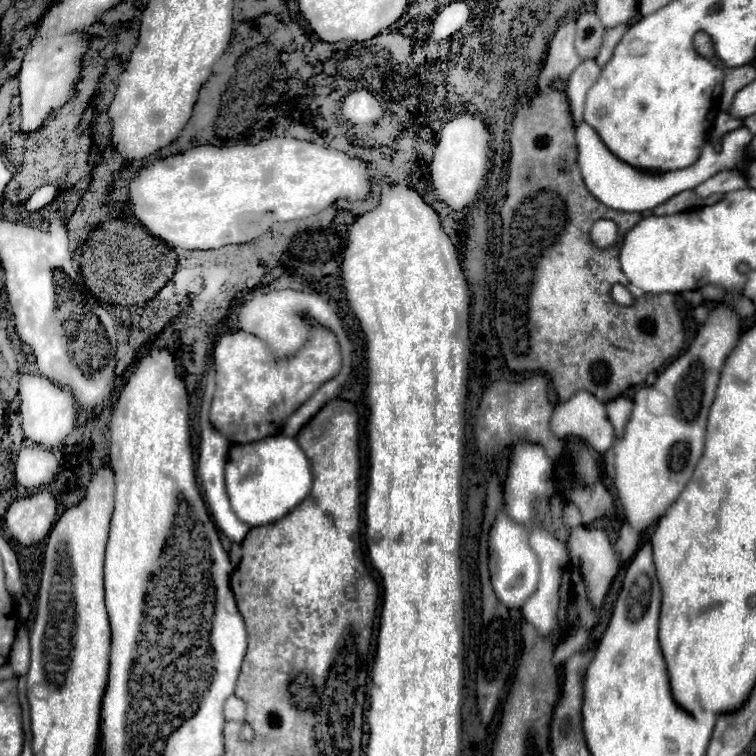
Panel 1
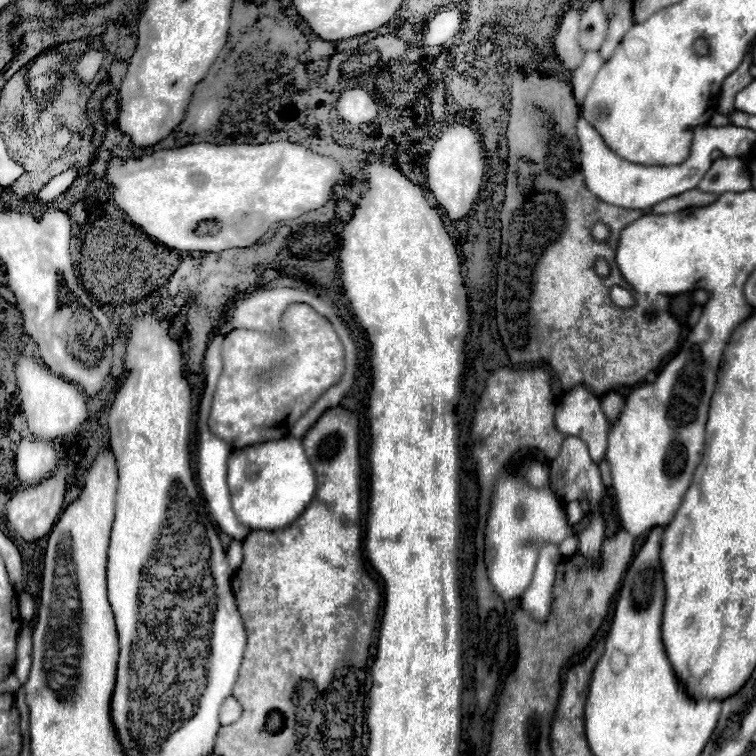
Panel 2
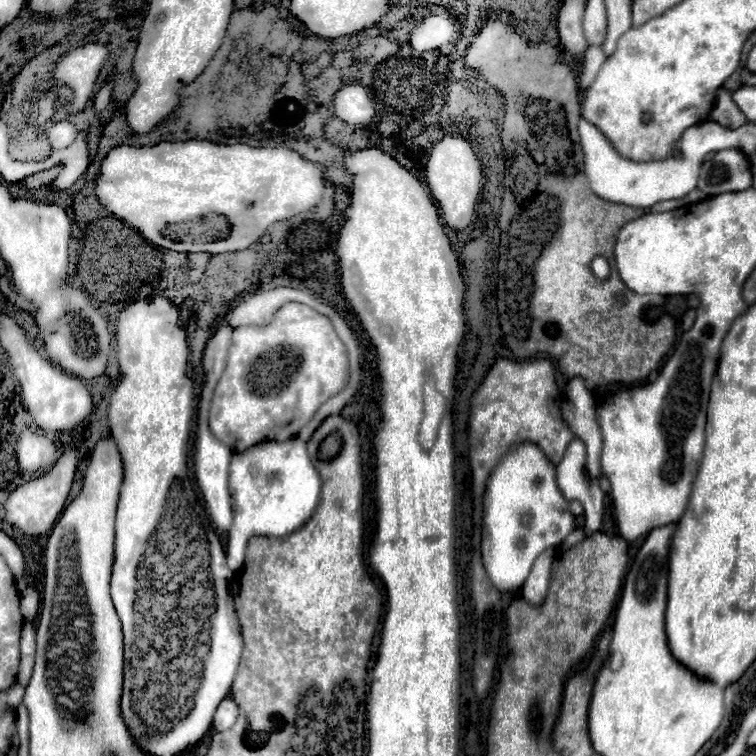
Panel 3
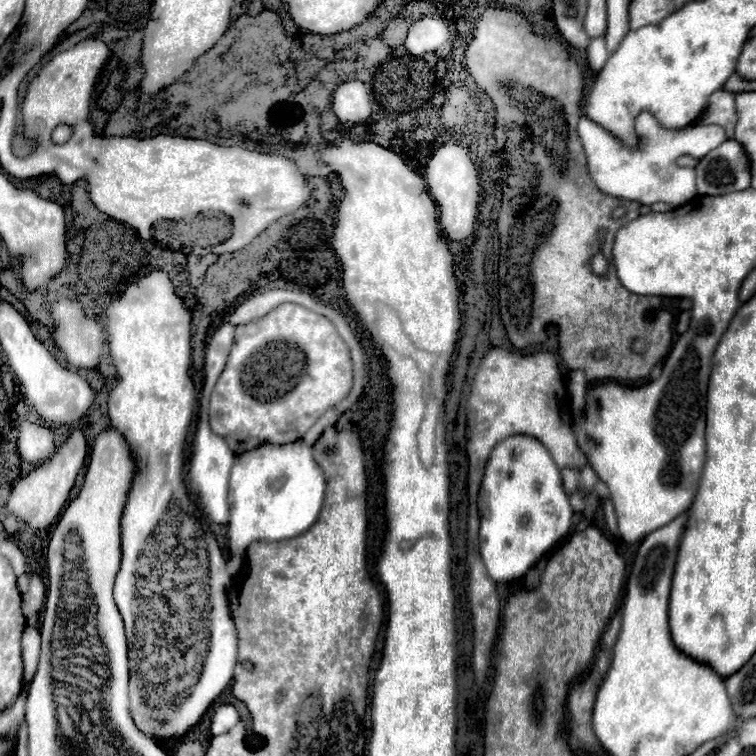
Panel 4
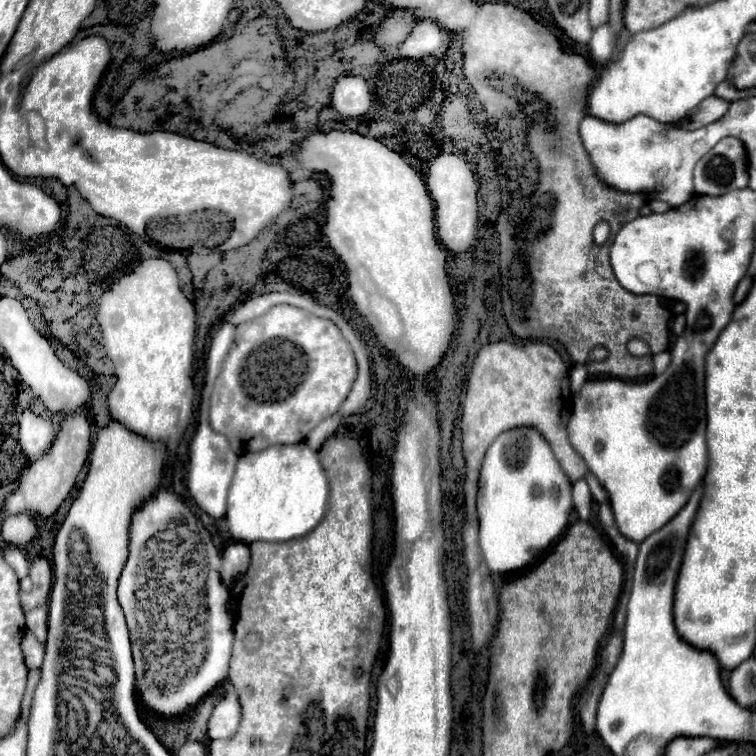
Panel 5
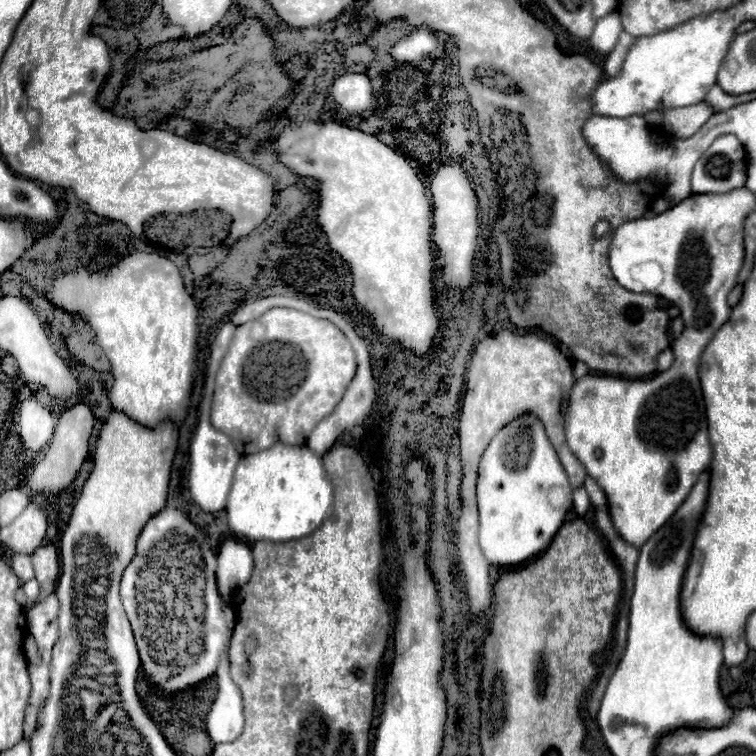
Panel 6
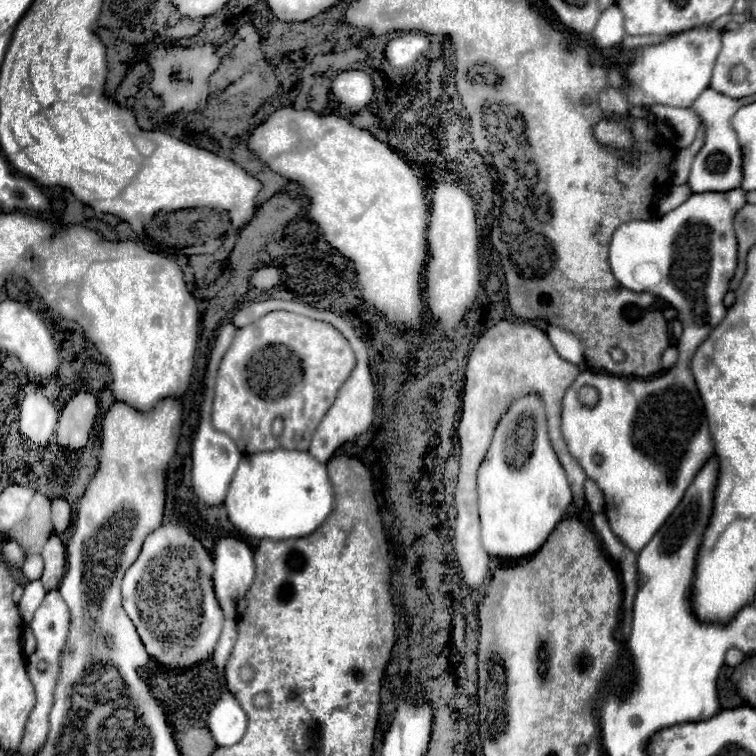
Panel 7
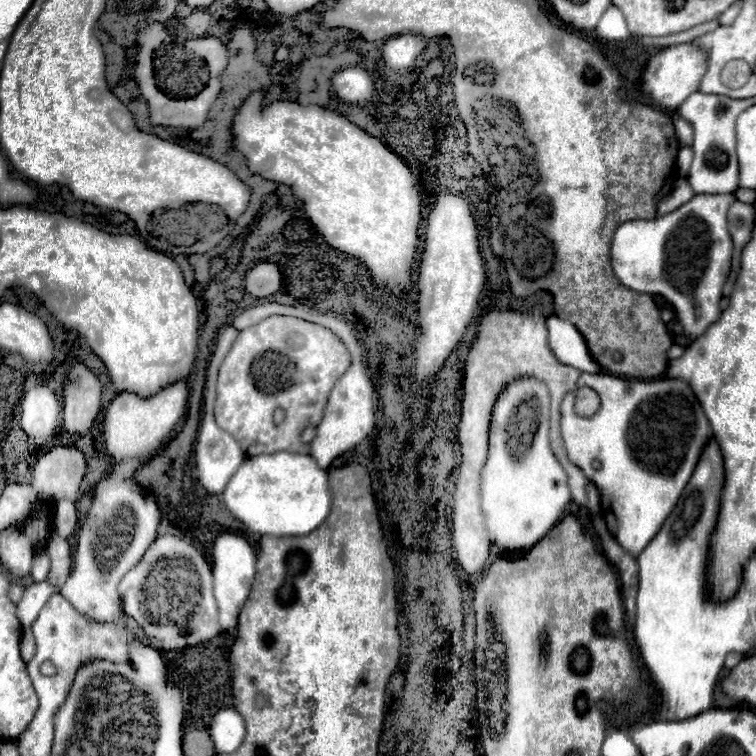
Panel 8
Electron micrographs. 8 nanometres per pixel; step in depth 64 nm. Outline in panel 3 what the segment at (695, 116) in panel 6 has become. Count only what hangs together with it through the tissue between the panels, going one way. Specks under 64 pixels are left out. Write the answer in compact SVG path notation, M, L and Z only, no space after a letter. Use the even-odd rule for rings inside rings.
M720 88L716 92L716 104L714 104L710 120L722 124L728 130L736 130L738 126L742 126L746 122L746 118L742 116L742 112L738 110L738 106L732 100L732 94L726 92L724 88Z

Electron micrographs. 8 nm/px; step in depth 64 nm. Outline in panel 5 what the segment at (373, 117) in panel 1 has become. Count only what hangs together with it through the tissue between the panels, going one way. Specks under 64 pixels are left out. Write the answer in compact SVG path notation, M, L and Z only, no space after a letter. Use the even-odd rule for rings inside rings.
M362 76L338 78L332 86L332 108L342 114L342 118L360 118L368 114L372 104L372 90Z

